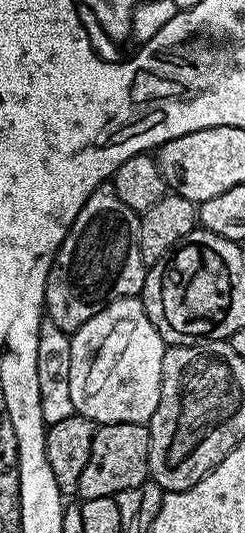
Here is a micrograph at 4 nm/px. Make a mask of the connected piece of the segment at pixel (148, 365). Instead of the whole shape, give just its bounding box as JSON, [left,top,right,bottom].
[68,297,167,424]

